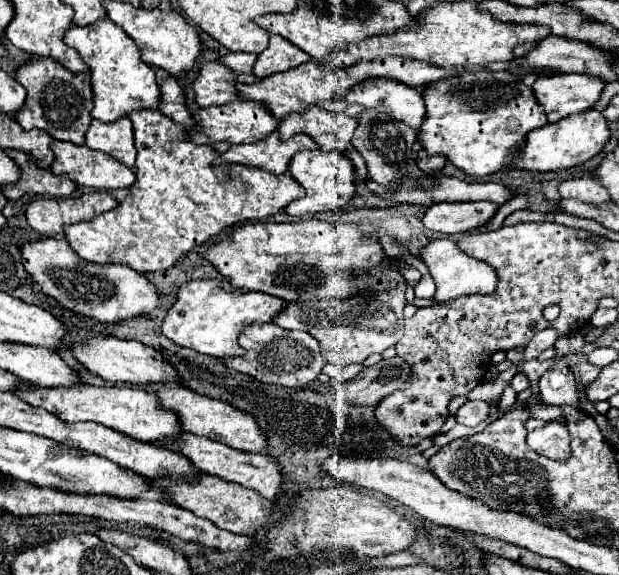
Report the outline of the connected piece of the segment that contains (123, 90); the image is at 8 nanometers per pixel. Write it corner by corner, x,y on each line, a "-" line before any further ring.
111,19
95,21
95,25
77,27
73,25
65,33
65,43
79,51
81,59
91,69
91,87
95,93
93,119
103,123
127,117
133,111
157,109
161,103
161,91
155,79
155,69
141,59
141,49
137,43
119,29

